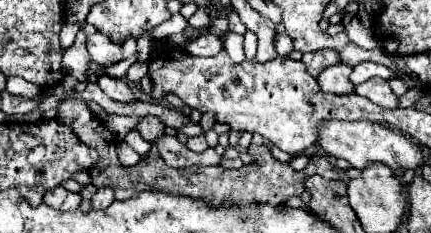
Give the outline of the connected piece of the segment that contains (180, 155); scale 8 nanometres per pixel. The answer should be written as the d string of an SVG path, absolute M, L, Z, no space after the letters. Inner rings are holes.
M161 136L153 142L153 146L159 150L159 156L165 160L167 166L173 168L187 168L187 166L201 166L201 164L219 164L219 156L215 150L205 150L201 154L193 154L185 144L181 144L175 136Z

